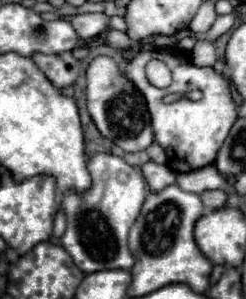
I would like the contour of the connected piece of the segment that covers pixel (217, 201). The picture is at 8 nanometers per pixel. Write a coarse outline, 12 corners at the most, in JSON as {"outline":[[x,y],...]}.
{"outline":[[220,189],[204,191],[202,203],[210,211],[226,207],[228,195]]}

